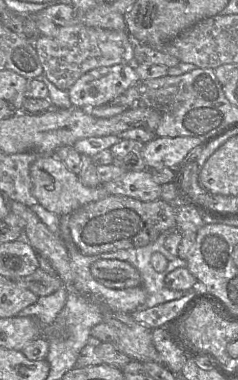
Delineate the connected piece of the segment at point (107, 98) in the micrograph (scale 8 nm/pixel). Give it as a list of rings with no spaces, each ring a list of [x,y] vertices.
[[[116,64],[85,73],[67,92],[73,107],[99,107],[110,103],[138,80],[133,64]]]

